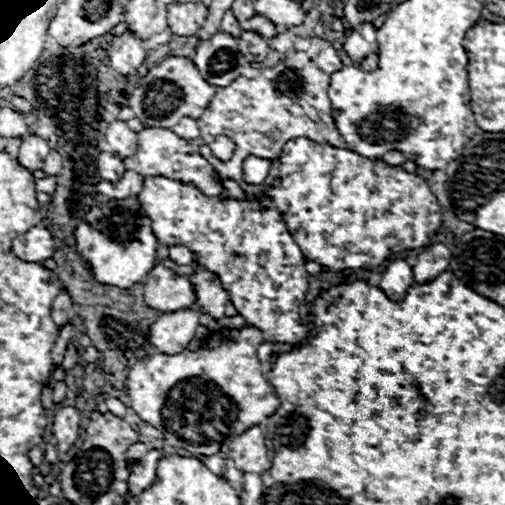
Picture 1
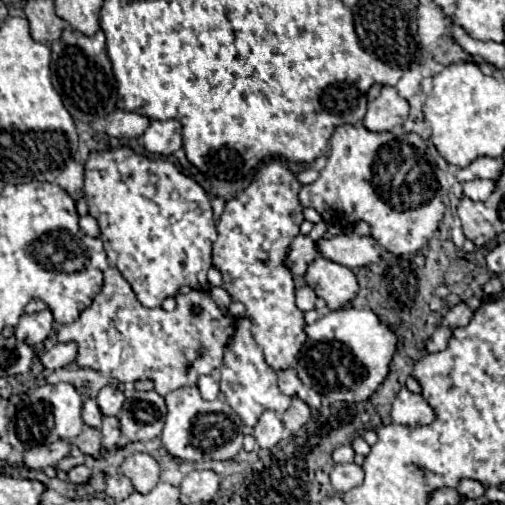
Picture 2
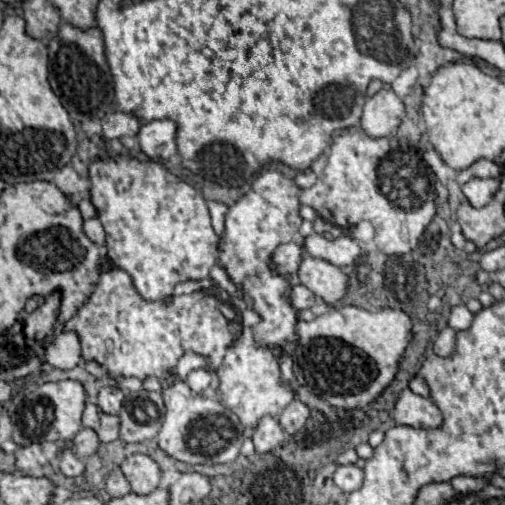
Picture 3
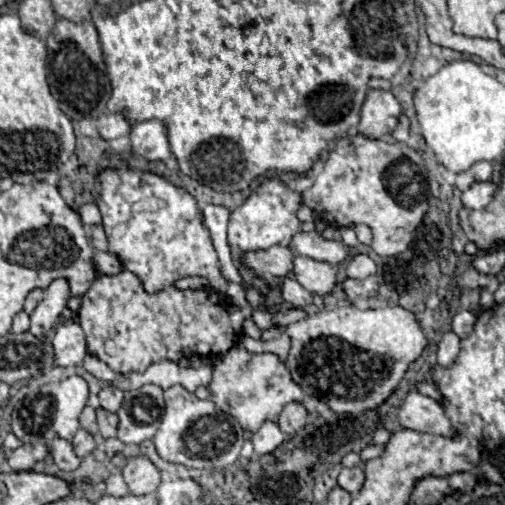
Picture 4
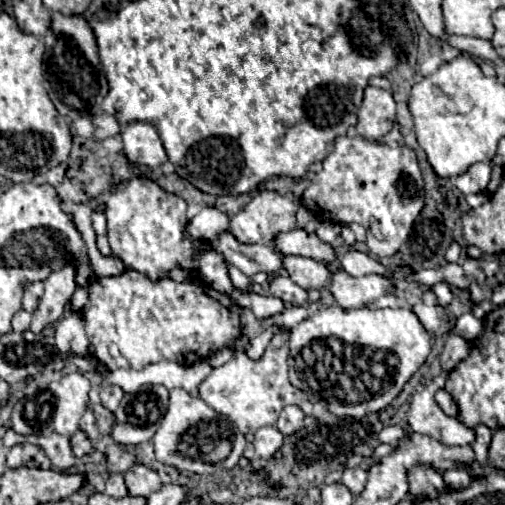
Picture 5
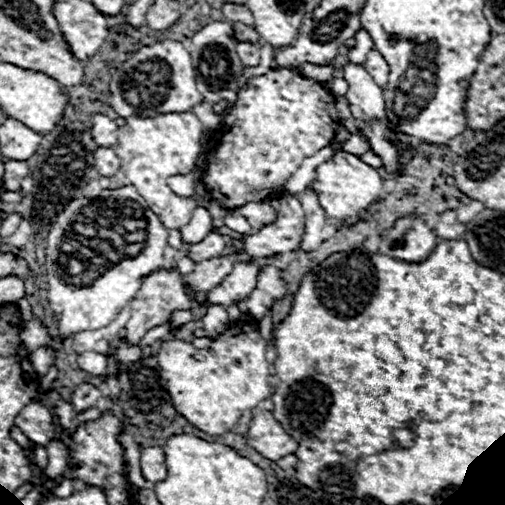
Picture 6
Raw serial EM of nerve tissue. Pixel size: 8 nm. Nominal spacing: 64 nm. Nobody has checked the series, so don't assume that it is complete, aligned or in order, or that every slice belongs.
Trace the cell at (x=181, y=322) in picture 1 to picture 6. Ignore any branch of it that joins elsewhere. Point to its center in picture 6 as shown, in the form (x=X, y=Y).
(x=238, y=284)

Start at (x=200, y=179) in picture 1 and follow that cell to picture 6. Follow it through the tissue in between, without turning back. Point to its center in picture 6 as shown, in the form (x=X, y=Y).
(x=150, y=151)

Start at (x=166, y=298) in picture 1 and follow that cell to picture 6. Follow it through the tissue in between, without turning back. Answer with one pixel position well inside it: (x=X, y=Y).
(x=206, y=275)

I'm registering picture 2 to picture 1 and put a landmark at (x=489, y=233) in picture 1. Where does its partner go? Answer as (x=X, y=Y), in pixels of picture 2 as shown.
(x=67, y=105)

